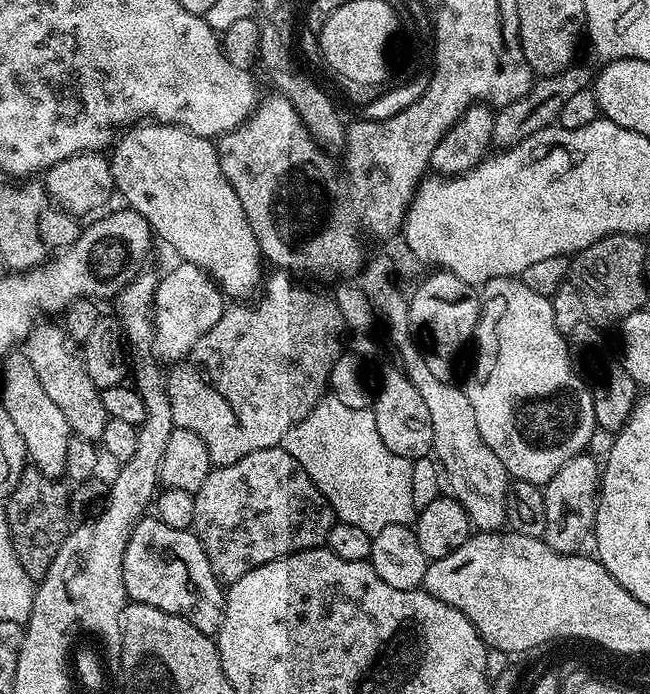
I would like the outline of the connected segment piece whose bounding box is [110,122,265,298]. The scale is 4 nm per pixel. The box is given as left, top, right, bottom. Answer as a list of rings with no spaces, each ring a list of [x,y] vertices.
[[[141,122],[119,133],[110,159],[115,191],[124,195],[123,203],[133,212],[140,212],[153,233],[159,239],[161,236],[180,255],[177,257],[181,261],[210,273],[232,298],[251,297],[261,287],[265,265],[262,263],[260,243],[258,238],[254,238],[254,230],[250,230],[250,222],[246,222],[246,210],[242,210],[242,202],[238,202],[234,186],[230,186],[230,182],[226,182],[226,174],[222,174],[215,143],[209,137],[194,134],[178,124]]]

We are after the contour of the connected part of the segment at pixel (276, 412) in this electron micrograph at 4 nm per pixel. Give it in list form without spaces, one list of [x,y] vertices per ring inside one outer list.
[[[276,270],[273,273],[272,277],[269,275],[263,281],[262,291],[255,297],[256,304],[248,304],[252,302],[229,303],[225,307],[222,318],[218,318],[218,322],[214,322],[214,326],[210,326],[210,330],[206,330],[206,334],[202,334],[202,338],[198,338],[196,345],[182,359],[173,363],[167,373],[170,414],[174,414],[175,427],[182,430],[194,430],[194,434],[198,434],[198,438],[202,438],[202,442],[206,442],[206,450],[210,454],[213,465],[216,466],[230,466],[234,462],[238,462],[238,458],[246,458],[246,454],[254,454],[254,450],[277,447],[286,432],[295,424],[302,422],[325,395],[328,388],[328,376],[332,373],[334,362],[340,357],[340,353],[345,347],[346,327],[333,297],[328,292],[326,294],[319,292],[316,288],[307,288],[306,285],[299,284],[296,281],[299,279],[291,272]]]

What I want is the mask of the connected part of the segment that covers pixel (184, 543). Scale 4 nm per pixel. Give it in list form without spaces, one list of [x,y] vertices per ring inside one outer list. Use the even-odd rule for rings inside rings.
[[[145,518],[132,527],[122,558],[122,582],[129,601],[154,606],[186,618],[202,634],[215,637],[224,621],[225,589],[210,570],[210,558],[202,550],[195,532],[166,526],[166,522]]]

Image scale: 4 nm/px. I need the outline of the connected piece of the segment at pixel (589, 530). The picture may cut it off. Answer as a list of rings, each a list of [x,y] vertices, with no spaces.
[[[583,452],[570,458],[559,468],[558,474],[546,484],[546,530],[543,539],[555,552],[579,553],[582,544],[591,537],[595,529],[596,505],[598,503],[600,464]]]

